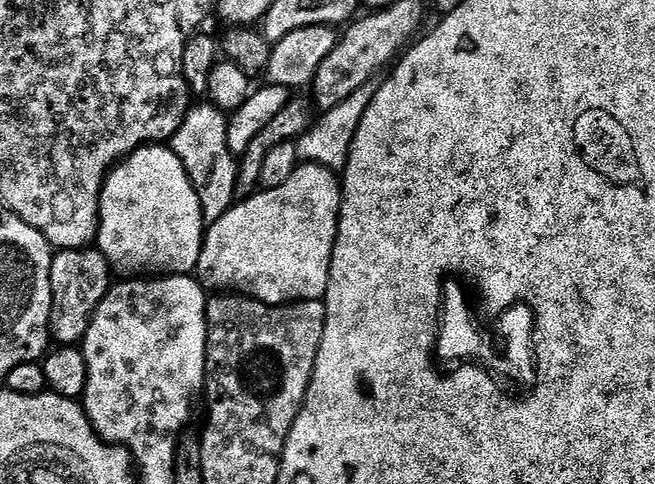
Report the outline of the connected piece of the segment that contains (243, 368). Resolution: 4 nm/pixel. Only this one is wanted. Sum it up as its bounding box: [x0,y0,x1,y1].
[206,294,324,395]

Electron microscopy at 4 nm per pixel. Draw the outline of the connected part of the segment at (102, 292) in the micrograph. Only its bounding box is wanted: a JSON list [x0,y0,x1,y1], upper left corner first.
[48,248,112,346]

